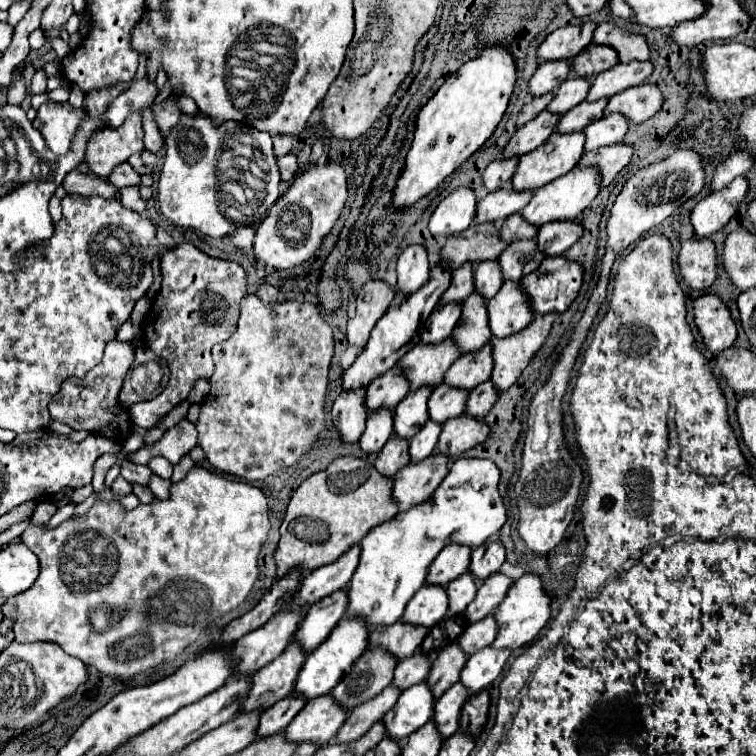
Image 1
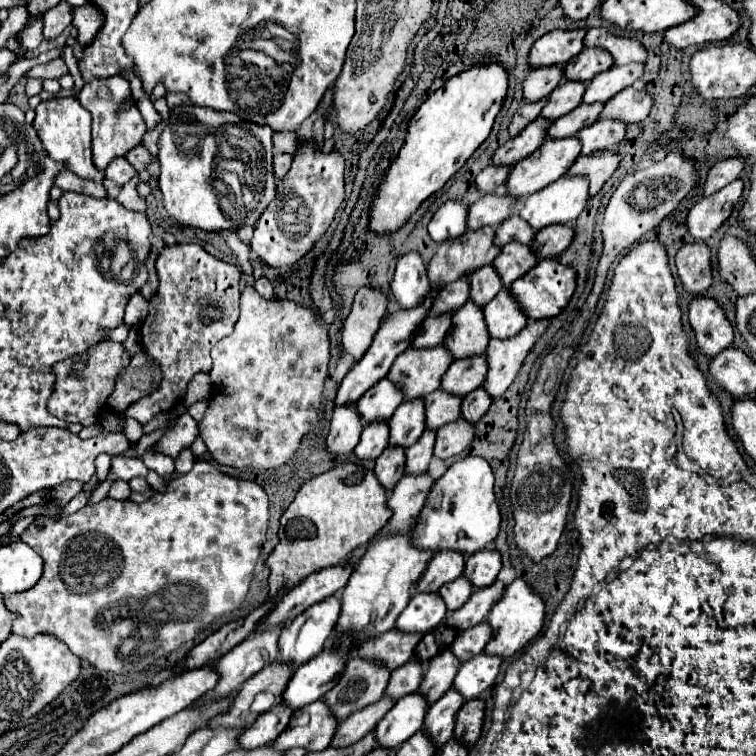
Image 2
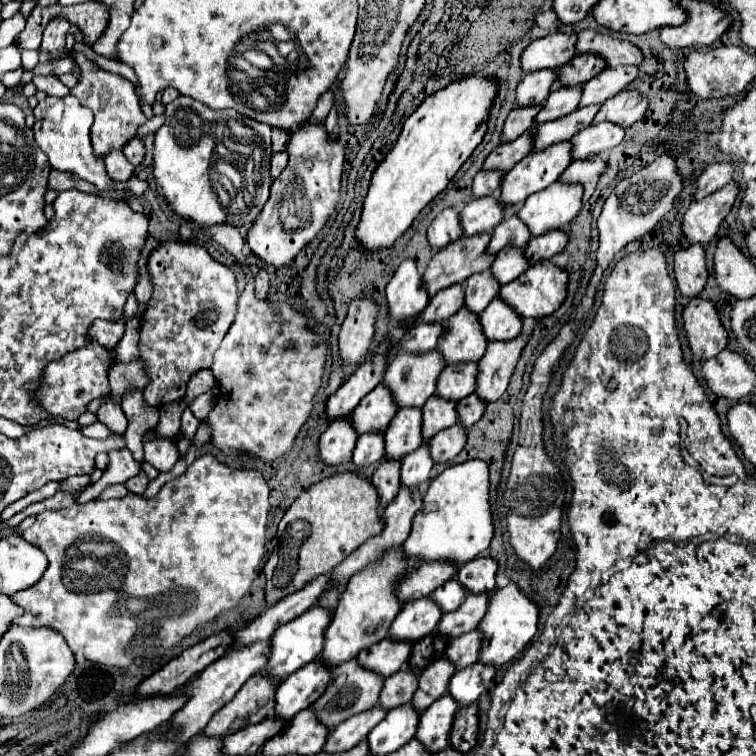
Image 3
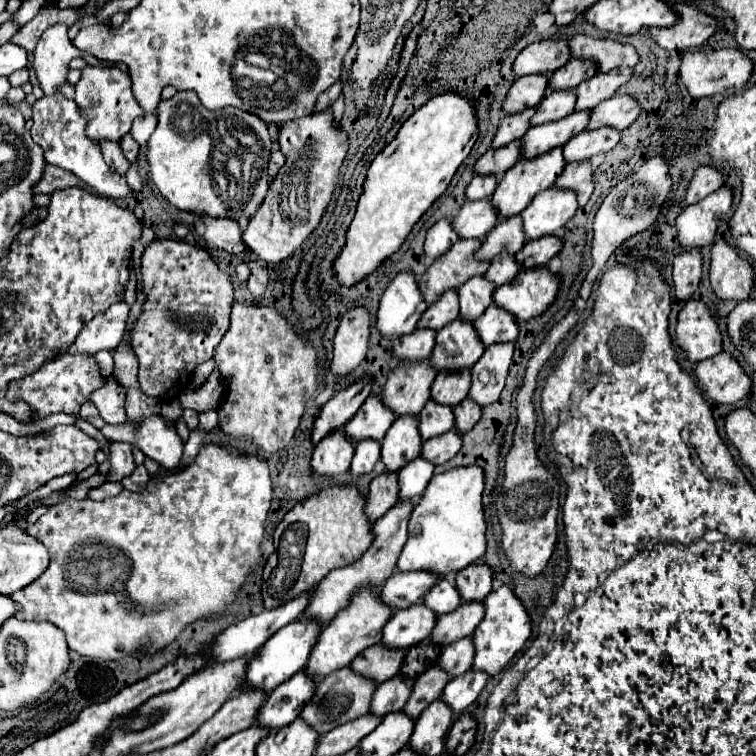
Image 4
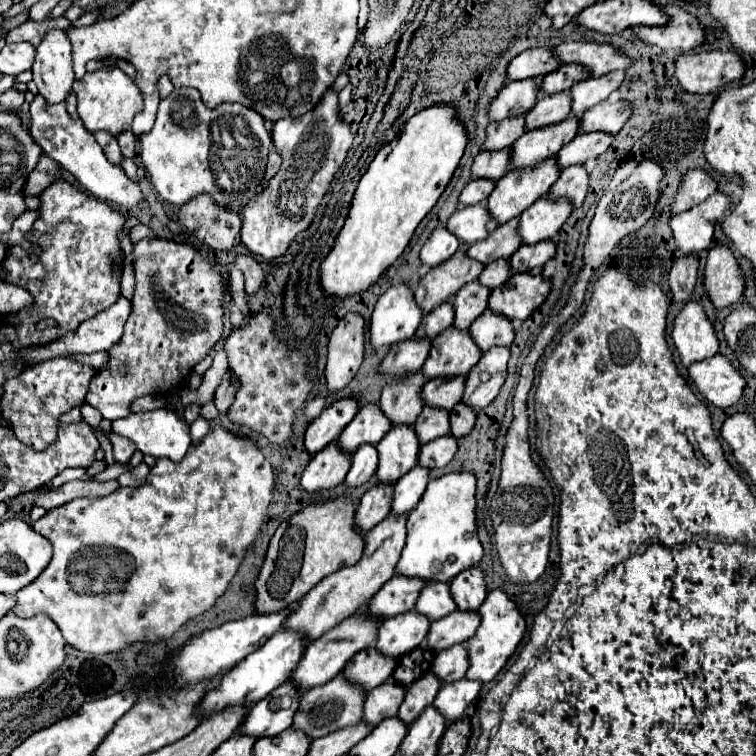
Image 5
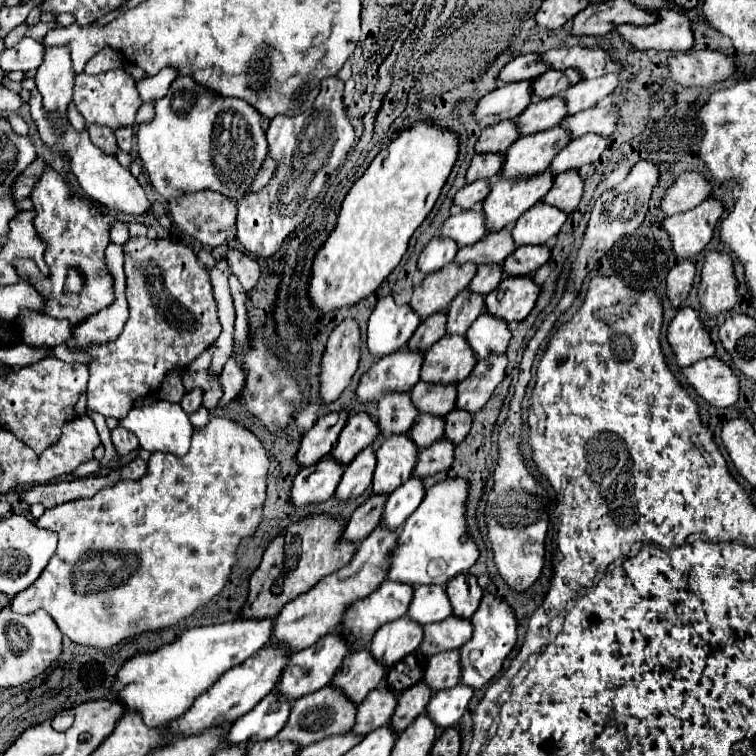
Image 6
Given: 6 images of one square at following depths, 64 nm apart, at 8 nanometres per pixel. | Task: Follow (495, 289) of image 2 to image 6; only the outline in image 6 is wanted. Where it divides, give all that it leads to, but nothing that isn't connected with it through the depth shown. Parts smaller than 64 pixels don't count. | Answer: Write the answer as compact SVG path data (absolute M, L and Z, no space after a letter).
M464 288L450 304L448 310L448 332L450 334L466 334L470 324L486 310L484 296Z

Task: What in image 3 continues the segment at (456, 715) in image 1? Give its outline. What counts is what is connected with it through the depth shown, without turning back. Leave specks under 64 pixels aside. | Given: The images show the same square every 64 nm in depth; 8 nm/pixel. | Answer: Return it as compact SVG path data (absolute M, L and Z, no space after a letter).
M444 694L430 708L422 712L416 738L424 744L424 748L428 748L430 752L440 752L448 746L456 710L458 710L456 700Z

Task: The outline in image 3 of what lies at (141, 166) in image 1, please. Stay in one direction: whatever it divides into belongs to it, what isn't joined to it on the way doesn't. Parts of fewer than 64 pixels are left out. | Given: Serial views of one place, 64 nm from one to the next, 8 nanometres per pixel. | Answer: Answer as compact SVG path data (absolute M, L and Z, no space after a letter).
M134 138L132 142L128 142L128 146L124 146L122 152L124 152L124 156L126 156L134 166L140 166L142 160L144 160L144 154L146 154L144 144L142 144L140 138Z

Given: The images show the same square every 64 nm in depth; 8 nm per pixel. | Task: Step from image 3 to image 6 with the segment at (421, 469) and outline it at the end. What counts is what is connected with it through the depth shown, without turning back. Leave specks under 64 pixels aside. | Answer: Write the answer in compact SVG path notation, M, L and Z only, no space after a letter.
M410 476L402 486L398 486L390 496L384 506L384 518L382 524L390 528L400 528L406 518L420 506L424 498L424 484L422 478Z

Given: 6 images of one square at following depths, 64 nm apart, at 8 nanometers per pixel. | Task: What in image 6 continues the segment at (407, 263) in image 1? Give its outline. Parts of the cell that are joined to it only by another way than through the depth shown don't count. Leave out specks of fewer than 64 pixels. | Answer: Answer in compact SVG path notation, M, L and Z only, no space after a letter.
M392 294L380 298L368 320L370 354L380 358L404 348L420 322L420 316L408 304L398 306Z

